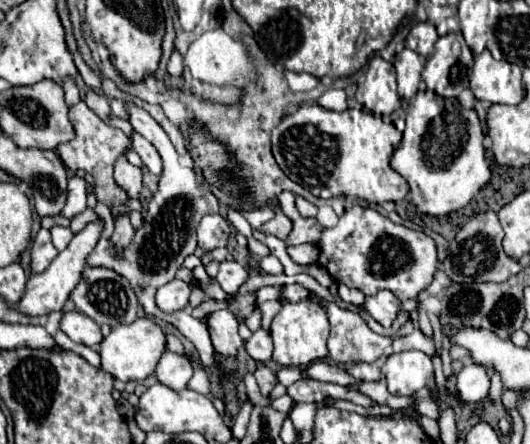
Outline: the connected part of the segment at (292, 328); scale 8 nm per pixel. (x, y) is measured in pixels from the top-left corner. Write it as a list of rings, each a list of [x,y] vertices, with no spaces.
[[[300,301],[300,303],[286,303],[282,311],[272,319],[272,341],[274,341],[274,355],[272,361],[284,367],[306,367],[316,359],[328,357],[328,315],[324,309],[312,301]]]

